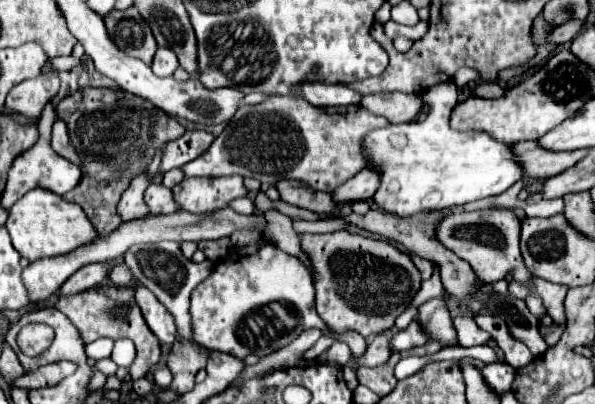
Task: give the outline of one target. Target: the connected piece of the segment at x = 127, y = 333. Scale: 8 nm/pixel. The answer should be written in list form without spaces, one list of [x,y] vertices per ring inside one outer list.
[[[101,285],[101,287],[93,287],[87,291],[81,291],[77,295],[57,295],[55,307],[59,311],[63,311],[71,323],[79,329],[79,333],[83,335],[85,343],[91,343],[95,339],[101,337],[109,337],[109,339],[119,339],[119,337],[127,337],[135,343],[137,347],[137,357],[129,369],[133,379],[143,377],[147,371],[151,371],[159,359],[161,359],[161,343],[159,339],[155,339],[153,331],[147,327],[141,309],[135,303],[133,297],[133,289],[131,287],[115,287],[115,285]]]

